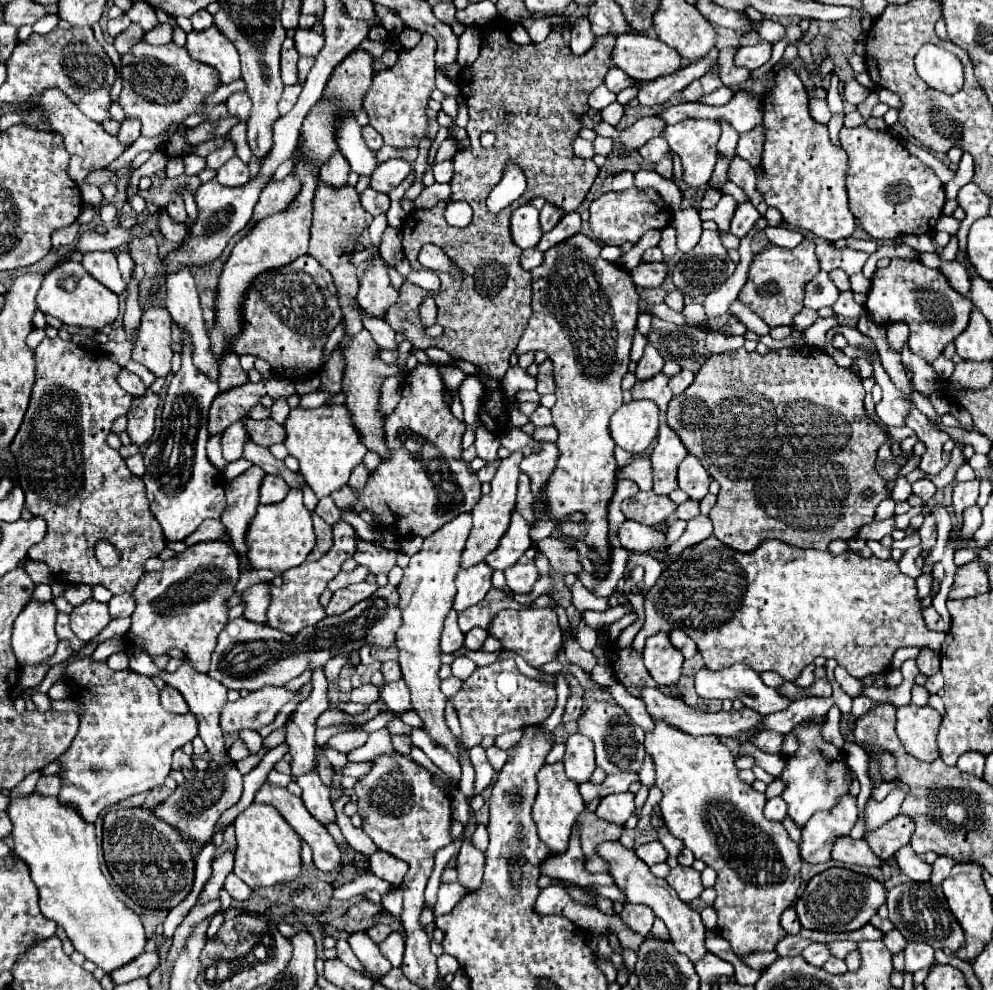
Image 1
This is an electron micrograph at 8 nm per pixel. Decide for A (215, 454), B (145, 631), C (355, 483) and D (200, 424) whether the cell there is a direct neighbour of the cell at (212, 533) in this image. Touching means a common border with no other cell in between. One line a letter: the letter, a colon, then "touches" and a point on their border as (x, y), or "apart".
A: apart
B: touches (205, 541)
C: apart
D: touches (199, 525)

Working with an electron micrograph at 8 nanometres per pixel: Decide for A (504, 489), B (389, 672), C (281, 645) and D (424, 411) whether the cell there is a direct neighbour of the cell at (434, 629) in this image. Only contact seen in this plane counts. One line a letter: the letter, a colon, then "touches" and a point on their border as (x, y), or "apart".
A: touches (466, 540)
B: touches (401, 668)
C: touches (400, 614)
D: touches (447, 522)

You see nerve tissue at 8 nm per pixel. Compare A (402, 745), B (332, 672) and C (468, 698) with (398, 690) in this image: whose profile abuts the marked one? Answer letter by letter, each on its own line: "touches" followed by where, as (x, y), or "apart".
A: apart
B: apart
C: apart

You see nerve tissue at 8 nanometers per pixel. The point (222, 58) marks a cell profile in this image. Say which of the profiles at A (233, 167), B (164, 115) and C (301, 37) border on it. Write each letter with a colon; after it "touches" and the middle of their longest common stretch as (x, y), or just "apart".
A: apart
B: touches (204, 63)
C: apart

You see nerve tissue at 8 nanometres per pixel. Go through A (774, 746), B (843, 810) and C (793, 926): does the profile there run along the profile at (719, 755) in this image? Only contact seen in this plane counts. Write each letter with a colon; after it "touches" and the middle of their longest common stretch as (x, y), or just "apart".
A: apart
B: touches (799, 853)
C: touches (780, 918)

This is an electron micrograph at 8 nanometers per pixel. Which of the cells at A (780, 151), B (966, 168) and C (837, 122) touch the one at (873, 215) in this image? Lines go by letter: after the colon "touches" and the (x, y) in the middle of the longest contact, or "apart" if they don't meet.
A: touches (845, 183)
B: touches (944, 191)
C: touches (837, 134)

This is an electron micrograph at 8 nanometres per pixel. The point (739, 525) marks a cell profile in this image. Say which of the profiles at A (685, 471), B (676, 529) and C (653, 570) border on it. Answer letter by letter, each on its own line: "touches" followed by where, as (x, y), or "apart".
A: touches (702, 465)
B: apart
C: apart

